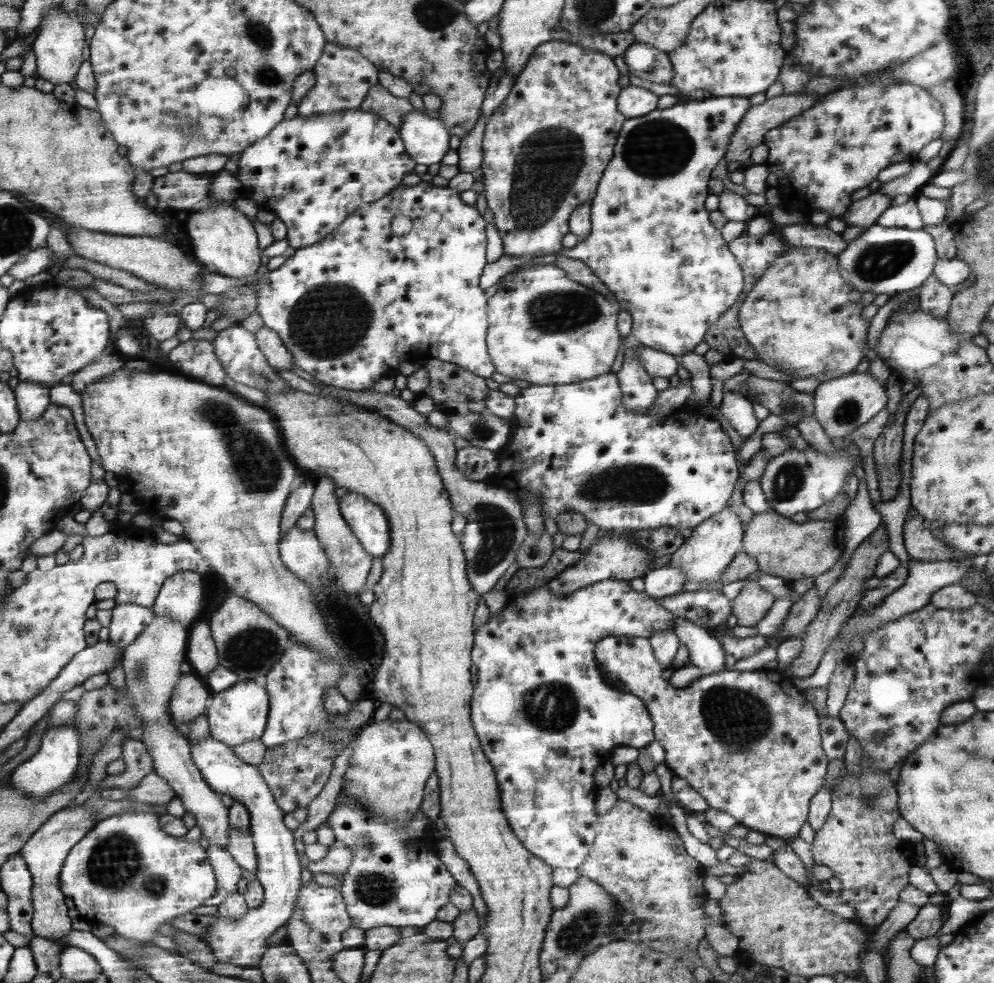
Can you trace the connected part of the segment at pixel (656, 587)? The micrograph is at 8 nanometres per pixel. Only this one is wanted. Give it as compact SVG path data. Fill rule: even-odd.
M671 565L655 568L647 572L642 579L645 585L644 594L655 601L682 592L682 586L688 580L685 573Z

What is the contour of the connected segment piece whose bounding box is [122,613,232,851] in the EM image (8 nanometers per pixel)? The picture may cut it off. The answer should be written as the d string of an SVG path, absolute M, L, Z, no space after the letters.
M155 613L153 623L126 648L122 664L126 672L126 689L146 722L143 728L143 742L155 761L154 770L173 787L183 802L185 812L194 815L195 824L201 827L208 844L222 846L229 851L229 829L232 828L230 807L223 804L223 798L209 786L200 768L197 768L196 761L192 757L191 742L188 737L177 733L177 726L172 723L169 710L173 690L177 688L177 682L183 674L181 664L187 661L189 637L190 629L181 625L181 621L159 617Z

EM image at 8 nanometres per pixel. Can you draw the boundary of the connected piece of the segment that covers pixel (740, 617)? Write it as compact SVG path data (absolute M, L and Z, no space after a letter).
M756 581L745 582L730 602L730 612L737 619L737 626L755 627L759 618L767 614L773 604L773 594L761 588Z

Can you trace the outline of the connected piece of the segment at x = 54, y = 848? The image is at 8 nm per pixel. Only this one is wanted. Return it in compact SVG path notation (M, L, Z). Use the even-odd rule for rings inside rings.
M83 802L80 807L67 807L50 817L34 838L28 840L21 852L34 878L32 890L34 915L31 919L34 934L56 942L63 951L70 946L66 941L66 934L72 930L73 922L69 918L66 896L60 889L61 869L72 848L87 837L95 826L96 822L91 819L91 812L86 803Z

